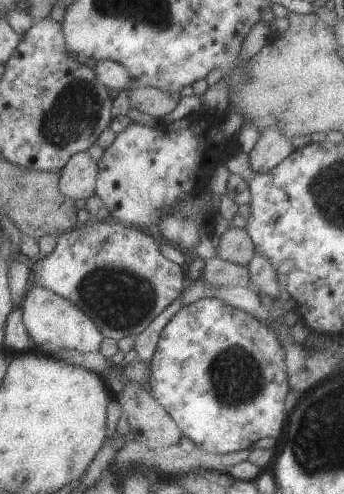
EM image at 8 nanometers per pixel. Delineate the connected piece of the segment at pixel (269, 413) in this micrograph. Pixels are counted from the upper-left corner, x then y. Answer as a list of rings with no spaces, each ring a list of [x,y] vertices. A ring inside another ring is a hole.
[[[217,297],[199,299],[199,301],[191,303],[191,305],[183,306],[183,309],[173,317],[171,323],[163,330],[157,353],[155,353],[150,362],[152,364],[152,375],[149,379],[148,386],[152,394],[159,400],[159,403],[162,403],[163,407],[166,407],[171,417],[179,424],[179,429],[181,429],[184,435],[203,451],[215,454],[235,453],[253,448],[255,441],[265,439],[265,437],[279,439],[283,435],[283,431],[285,431],[285,425],[287,425],[288,411],[285,401],[289,397],[290,388],[290,377],[288,375],[285,351],[283,351],[284,347],[279,340],[277,339],[277,335],[265,323],[261,323],[257,317],[249,315],[247,311],[235,309],[235,307],[231,307],[229,303],[225,303],[225,301],[217,299]]]

